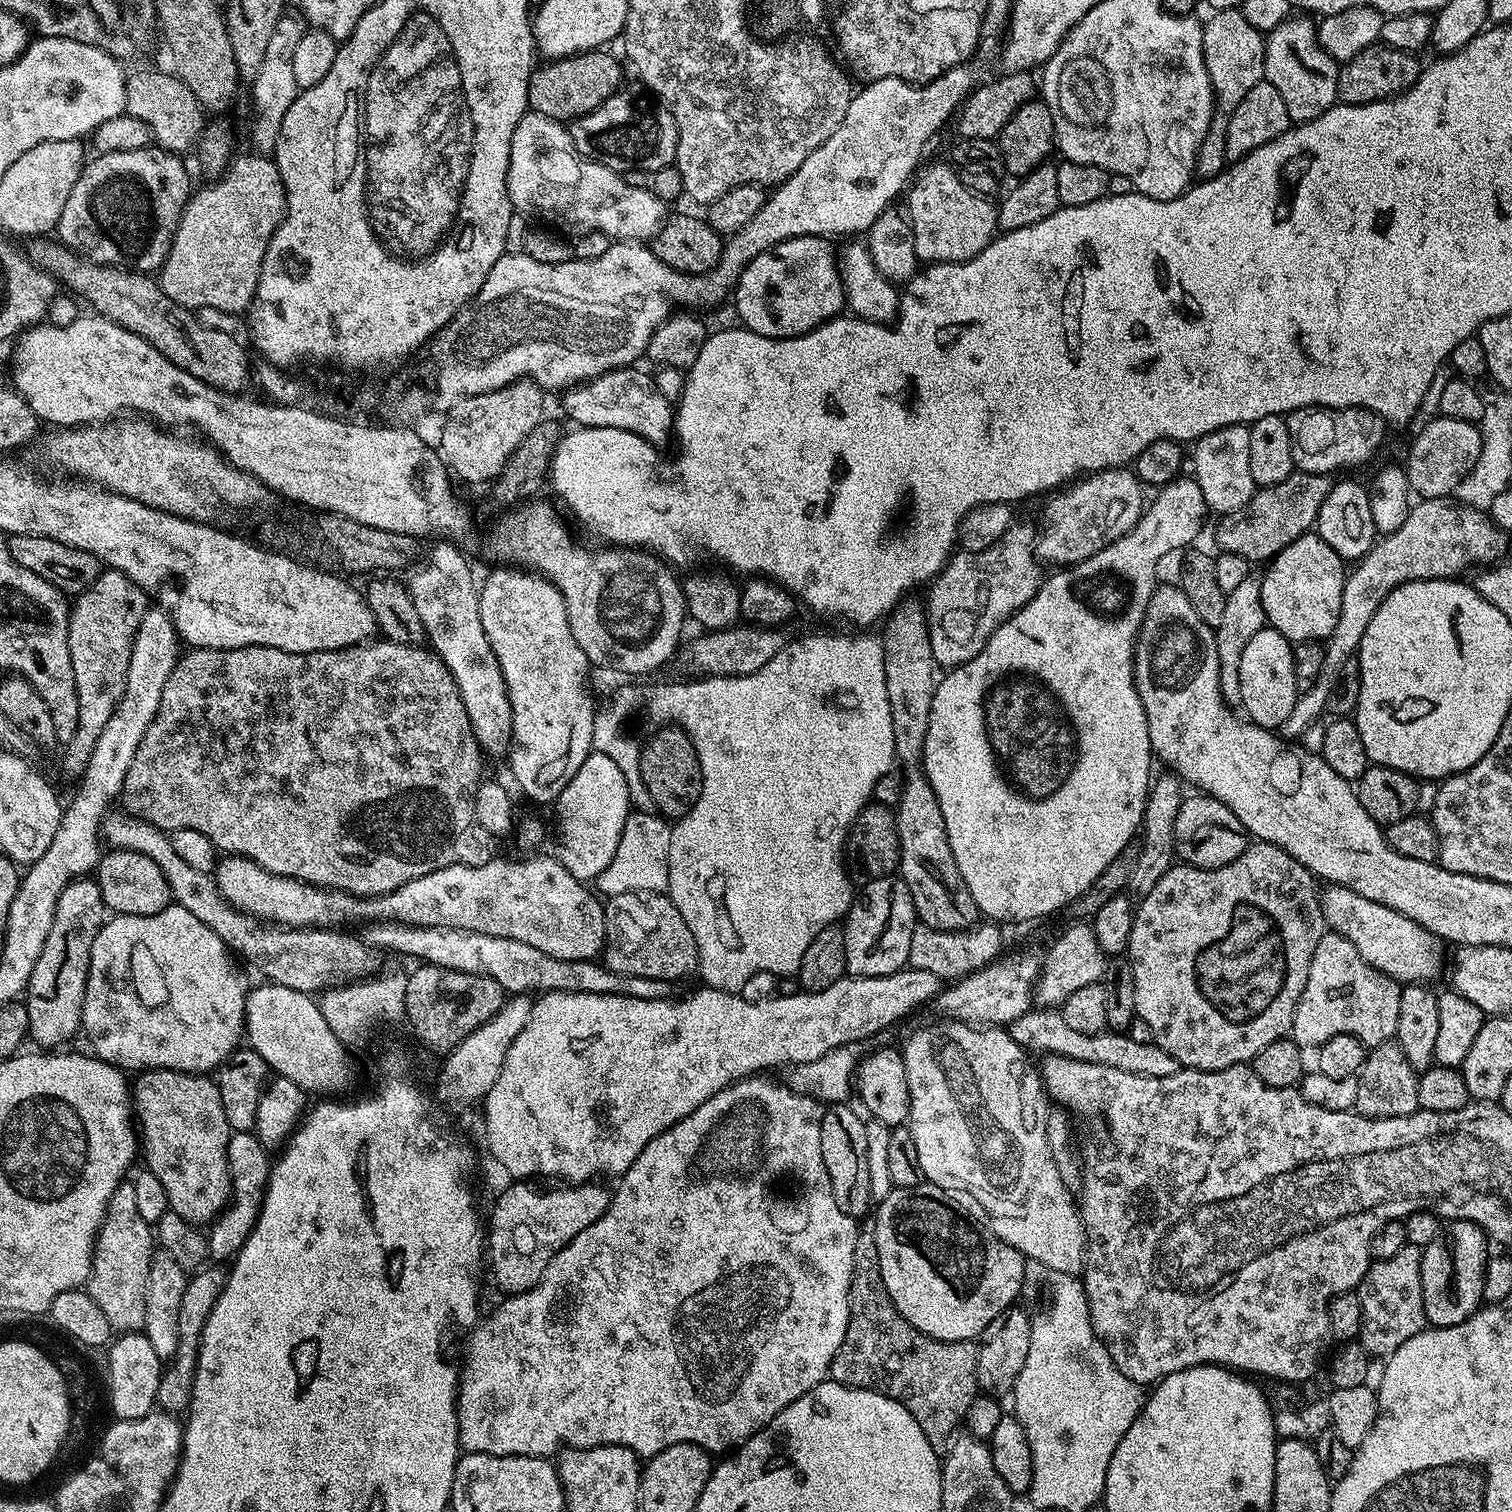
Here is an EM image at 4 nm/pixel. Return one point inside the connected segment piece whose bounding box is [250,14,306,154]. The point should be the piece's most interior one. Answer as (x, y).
(274, 89)

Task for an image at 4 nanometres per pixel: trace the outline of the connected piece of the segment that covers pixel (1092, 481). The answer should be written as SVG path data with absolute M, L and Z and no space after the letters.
M1127 467L1093 472L1067 490L1057 491L1045 506L1044 525L1040 524L1036 533L1036 558L1048 566L1071 566L1098 554L1098 550L1125 536L1140 521L1146 507L1143 491L1135 471Z

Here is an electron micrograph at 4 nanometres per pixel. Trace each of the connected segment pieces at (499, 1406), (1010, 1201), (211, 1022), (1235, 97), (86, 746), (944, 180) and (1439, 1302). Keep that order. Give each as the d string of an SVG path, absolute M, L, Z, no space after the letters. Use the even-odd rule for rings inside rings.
M753 1074L743 1080L733 1080L722 1091L706 1098L698 1110L686 1114L673 1128L659 1132L646 1150L634 1158L634 1166L619 1177L617 1184L620 1185L611 1193L606 1214L586 1226L582 1234L550 1258L546 1274L542 1274L535 1286L525 1292L505 1295L504 1301L471 1329L468 1357L464 1368L462 1364L459 1369L460 1387L456 1394L460 1446L464 1452L548 1458L565 1446L597 1448L613 1444L629 1448L641 1458L651 1458L670 1446L697 1444L710 1454L724 1454L743 1444L758 1429L765 1428L790 1402L829 1379L832 1359L842 1346L842 1338L846 1338L850 1318L848 1295L854 1270L857 1221L842 1214L838 1202L834 1202L830 1174L826 1174L826 1162L822 1162L825 1105L768 1076L771 1075ZM774 1172L784 1176L768 1180L766 1192L770 1194L764 1196L764 1180Z
M947 1018L937 1019L937 1024L924 1024L916 1028L902 1043L904 1061L906 1062L906 1082L910 1086L910 1110L906 1127L912 1132L914 1146L918 1150L918 1166L922 1166L924 1180L929 1184L945 1188L953 1194L965 1192L972 1200L977 1200L990 1215L996 1219L994 1231L996 1237L1018 1250L1028 1260L1038 1262L1040 1267L1048 1269L1049 1272L1061 1272L1071 1276L1080 1276L1083 1273L1085 1263L1088 1259L1088 1239L1084 1223L1080 1217L1080 1209L1074 1203L1074 1196L1070 1193L1069 1185L1062 1182L1058 1174L1058 1166L1052 1157L1050 1142L1048 1141L1048 1114L1050 1101L1044 1091L1044 1085L1040 1079L1039 1071L1028 1072L1026 1053L1023 1048L1014 1042L1011 1031L1000 1026L973 1026L964 1024L960 1020Z
M173 902L158 914L149 916L113 915L101 926L98 938L94 938L94 946L90 950L90 970L82 1010L82 1032L83 1035L88 1035L88 1040L92 1043L91 1051L98 1059L113 1064L115 1068L128 1074L139 1074L149 1068L165 1068L175 1072L199 1072L201 1074L208 1074L219 1069L220 1065L237 1048L241 1047L245 1039L244 1015L250 983L248 984L243 970L236 963L238 963L237 957L224 945L222 938L218 938L218 934L214 934L210 926L198 922L198 918L194 918L194 914L190 914L190 910L186 910L181 904Z
M1222 8L1211 13L1209 20L1203 21L1204 33L1202 34L1202 54L1206 62L1206 74L1210 74L1210 86L1214 93L1214 111L1212 121L1206 130L1206 138L1202 138L1202 146L1198 148L1198 158L1196 159L1195 175L1200 180L1213 180L1219 172L1223 172L1229 163L1226 158L1226 134L1230 126L1232 112L1238 110L1238 102L1254 90L1264 80L1264 42L1265 33L1260 32L1250 22L1246 22L1243 11L1240 8Z
M104 570L89 588L85 588L75 597L71 605L68 614L68 645L78 694L78 730L74 730L74 738L70 738L70 742L63 749L64 768L68 772L83 773L85 766L90 762L90 754L94 754L94 746L98 746L102 726L110 722L122 698L122 690L126 690L126 670L130 670L130 654L134 646L134 638L138 634L138 626L150 607L148 600L150 600L149 593L130 578L126 578L126 574Z
M951 163L921 167L907 189L907 196L907 224L913 236L916 256L925 265L966 262L997 235L997 205L989 197L976 195L971 188L964 186Z
M1449 1220L1441 1227L1439 1236L1434 1242L1430 1242L1420 1253L1420 1273L1422 1274L1422 1306L1424 1307L1424 1319L1433 1328L1445 1328L1446 1326L1458 1326L1458 1322L1466 1322L1475 1312L1479 1312L1485 1303L1484 1298L1484 1275L1486 1274L1486 1266L1490 1259L1490 1241L1484 1229L1471 1224L1465 1220Z

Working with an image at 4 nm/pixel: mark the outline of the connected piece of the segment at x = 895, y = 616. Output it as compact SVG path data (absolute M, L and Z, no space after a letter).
M901 599L882 624L886 694L890 698L896 759L901 765L916 764L916 768L902 772L902 787L894 805L900 843L898 875L906 882L910 898L914 898L919 923L947 932L961 932L963 928L973 927L982 913L958 870L958 862L954 862L954 850L950 850L950 838L946 838L942 806L938 806L938 798L920 767L924 763L926 730L930 730L930 706L938 683L938 665L930 648L925 605L912 599Z

